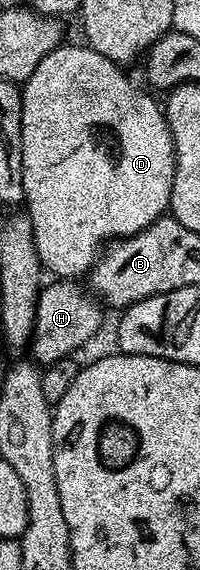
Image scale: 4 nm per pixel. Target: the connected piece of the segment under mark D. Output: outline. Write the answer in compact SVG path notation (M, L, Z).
M61 44L54 52L46 55L38 64L38 68L34 68L32 75L22 84L22 184L26 213L34 228L34 244L40 257L41 267L47 273L49 270L52 276L60 280L76 280L87 275L105 245L104 238L108 238L107 240L129 238L131 234L142 232L159 218L165 217L172 201L176 167L174 140L168 127L168 117L164 115L161 103L159 101L156 103L146 91L139 90L120 71L123 69L117 63L106 60L106 56L102 56L91 46L68 45Z

